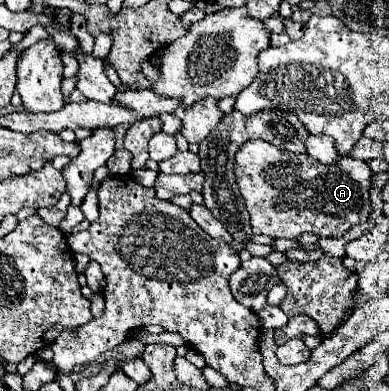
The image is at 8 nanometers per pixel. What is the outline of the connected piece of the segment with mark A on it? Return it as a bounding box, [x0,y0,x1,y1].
[236,140,372,238]

